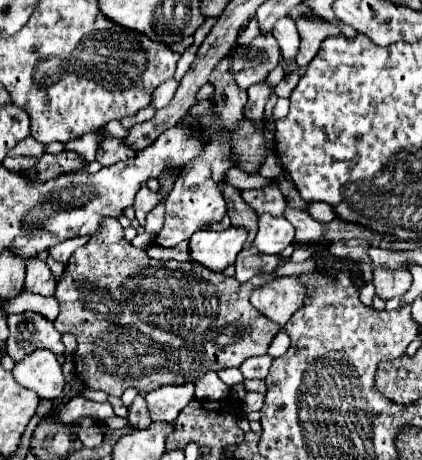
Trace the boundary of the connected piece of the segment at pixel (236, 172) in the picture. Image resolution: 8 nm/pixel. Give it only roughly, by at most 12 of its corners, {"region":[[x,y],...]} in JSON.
{"region":[[235,166],[227,170],[225,182],[237,190],[267,184],[259,174],[249,176]]}

